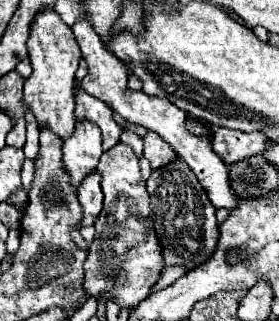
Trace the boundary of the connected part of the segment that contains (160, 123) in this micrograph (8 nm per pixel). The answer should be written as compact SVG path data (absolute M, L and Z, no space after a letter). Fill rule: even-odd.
M80 19L74 27L72 27L78 45L82 49L82 57L88 63L88 75L80 81L84 91L94 95L96 99L102 99L104 103L110 103L114 111L118 111L126 121L136 123L140 127L146 127L148 131L158 133L172 149L178 157L182 157L188 167L194 171L196 179L202 183L206 195L210 197L212 205L216 209L228 209L234 211L238 207L238 199L232 195L230 185L228 185L228 167L222 163L222 157L210 147L210 139L202 139L200 135L190 135L190 131L186 131L186 119L184 111L180 111L176 105L172 105L168 99L160 99L160 97L150 97L142 91L130 91L126 81L128 81L128 71L126 67L122 67L122 63L102 45L100 37L96 35L96 31L92 29L92 25L86 19Z

